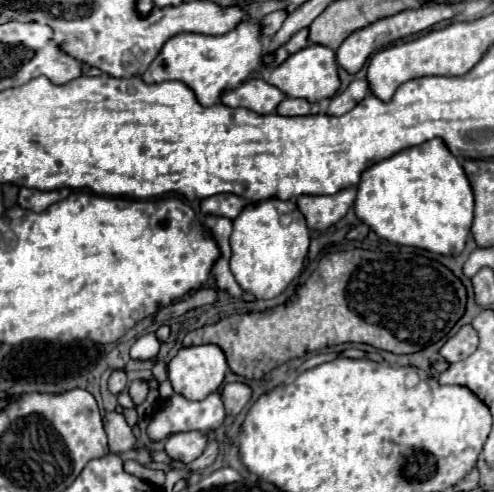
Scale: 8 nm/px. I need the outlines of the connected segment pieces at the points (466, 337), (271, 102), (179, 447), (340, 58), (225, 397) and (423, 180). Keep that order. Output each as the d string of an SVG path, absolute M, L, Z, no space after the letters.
M464 326L456 336L452 336L444 348L440 350L440 356L446 358L450 364L460 362L468 358L478 348L478 334L472 326Z
M250 78L242 82L236 90L226 92L222 96L222 102L230 108L248 108L256 114L272 114L284 98L286 94L276 86L260 78Z
M180 432L166 440L164 450L172 460L188 464L204 452L206 444L208 444L208 440L202 432Z
M424 4L422 8L418 10L406 10L406 12L400 12L396 16L390 16L390 18L382 18L362 30L356 30L354 34L350 34L342 44L340 48L336 50L336 62L348 72L348 74L356 74L362 66L364 66L364 60L368 60L370 54L378 52L382 46L388 46L400 38L406 38L406 36L412 36L412 34L418 34L430 26L434 26L436 22L440 20L448 20L454 16L454 8L462 8L464 4L454 4L454 6L446 6L446 4Z
M240 382L224 384L224 388L220 390L220 396L224 402L226 414L236 416L246 406L246 402L250 400L250 394L252 394L252 390L246 384L240 384Z
M434 138L366 168L360 176L354 212L388 242L456 256L470 236L474 194L458 160L440 138Z

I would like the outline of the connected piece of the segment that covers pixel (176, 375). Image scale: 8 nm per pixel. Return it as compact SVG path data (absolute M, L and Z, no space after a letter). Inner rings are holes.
M214 344L204 346L186 346L180 348L178 354L168 362L168 378L178 394L182 394L188 400L204 400L208 394L218 392L218 388L224 382L224 374L228 370L224 352Z

